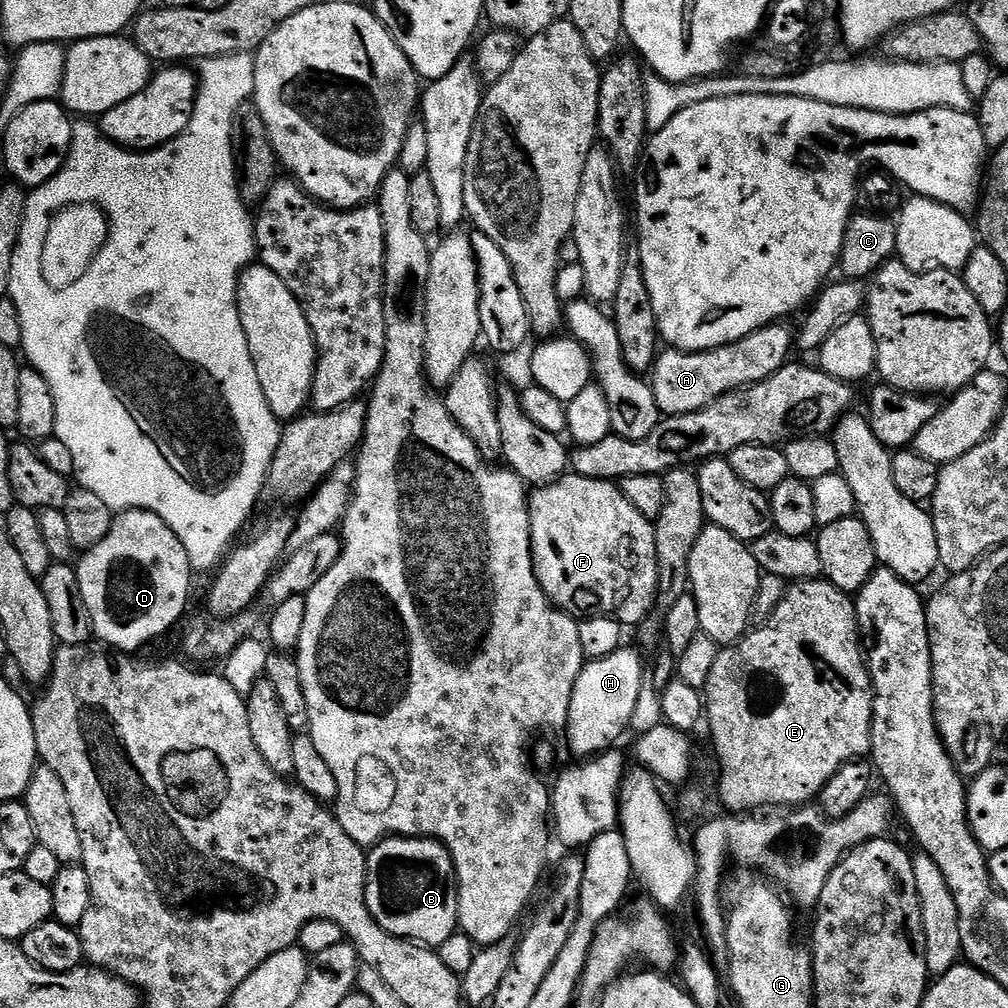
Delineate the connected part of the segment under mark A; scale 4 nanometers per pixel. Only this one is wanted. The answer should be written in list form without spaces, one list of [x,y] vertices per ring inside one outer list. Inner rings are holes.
[[[784,322],[767,324],[733,344],[723,344],[721,348],[711,348],[705,352],[681,352],[674,347],[664,350],[668,352],[661,351],[650,369],[654,402],[658,402],[661,413],[677,416],[697,412],[722,394],[773,376],[779,368],[789,363],[791,356],[788,355],[794,352],[794,332],[786,325]]]

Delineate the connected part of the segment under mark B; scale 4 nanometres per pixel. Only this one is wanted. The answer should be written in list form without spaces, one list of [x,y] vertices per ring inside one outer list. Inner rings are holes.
[[[389,836],[371,845],[367,858],[366,906],[382,930],[433,950],[457,935],[456,871],[444,844],[427,836]]]

